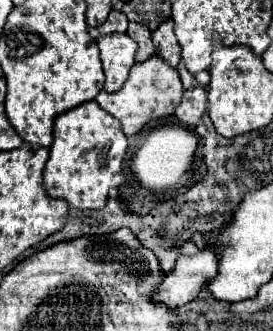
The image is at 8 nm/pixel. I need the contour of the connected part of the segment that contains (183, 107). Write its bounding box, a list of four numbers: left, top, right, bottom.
[176,88,208,126]

